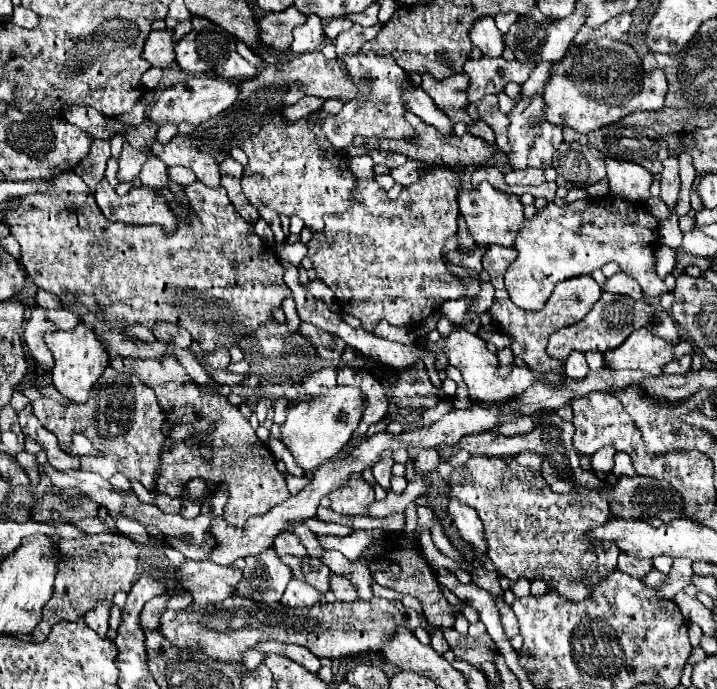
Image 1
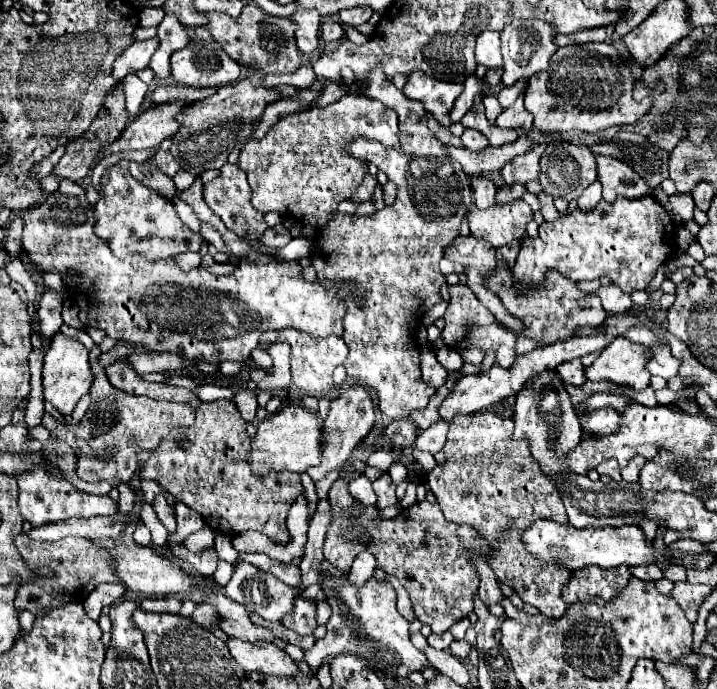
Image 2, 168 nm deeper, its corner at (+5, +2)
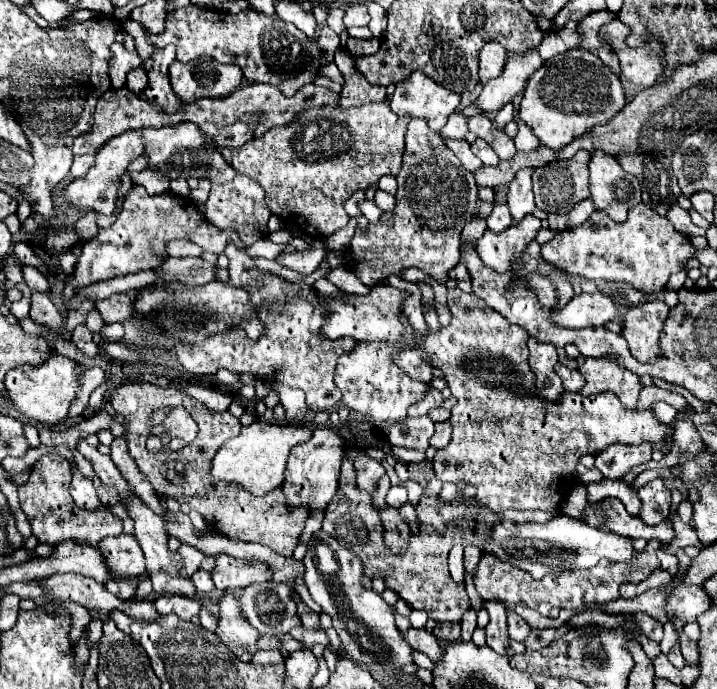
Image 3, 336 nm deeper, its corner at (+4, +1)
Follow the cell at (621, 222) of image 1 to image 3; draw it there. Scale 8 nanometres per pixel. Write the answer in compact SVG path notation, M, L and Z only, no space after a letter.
M646 204L632 208L628 220L622 224L608 220L604 212L592 212L582 226L556 232L540 252L546 262L564 272L588 280L624 280L644 294L660 294L666 288L672 270L680 272L686 262L696 258L692 240L676 232L666 216L652 212Z

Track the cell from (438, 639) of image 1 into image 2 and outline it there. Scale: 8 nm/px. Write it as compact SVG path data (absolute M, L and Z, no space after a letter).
M445 631L445 633L441 633L441 635L431 633L431 635L427 637L427 641L429 641L429 645L435 647L435 649L447 649L447 647L451 645L451 641L453 641L453 635L451 635L449 631Z

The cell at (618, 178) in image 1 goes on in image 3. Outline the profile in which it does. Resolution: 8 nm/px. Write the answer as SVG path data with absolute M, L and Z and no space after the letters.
M604 150L594 152L590 160L590 198L594 202L594 208L600 212L606 212L614 222L624 222L628 216L628 210L642 202L638 180L630 178L628 172L622 170L618 158Z

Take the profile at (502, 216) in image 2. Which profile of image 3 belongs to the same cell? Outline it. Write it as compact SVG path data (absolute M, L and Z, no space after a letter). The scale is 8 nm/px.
M528 214L520 224L512 224L500 234L486 230L484 236L476 240L476 252L488 268L496 272L508 272L516 262L522 260L524 250L536 238L538 230L540 220Z

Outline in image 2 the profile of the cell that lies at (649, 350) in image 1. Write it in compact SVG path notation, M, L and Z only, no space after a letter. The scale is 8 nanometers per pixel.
M617 337L609 347L601 351L595 363L585 369L589 381L613 381L617 385L631 385L645 389L651 373L647 371L647 359L651 359L649 347L633 343L625 337Z

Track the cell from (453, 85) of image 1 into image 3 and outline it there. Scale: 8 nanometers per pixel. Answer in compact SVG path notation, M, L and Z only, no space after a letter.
M414 72L408 80L396 84L396 90L390 98L390 108L398 116L416 116L428 120L428 126L434 132L448 122L448 116L460 104L460 94L440 88L432 78L422 72Z

